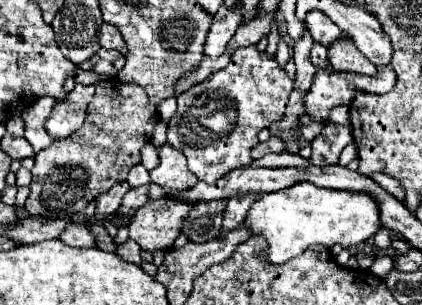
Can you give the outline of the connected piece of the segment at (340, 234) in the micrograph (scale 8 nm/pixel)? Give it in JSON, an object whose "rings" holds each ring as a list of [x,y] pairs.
{"rings":[[[300,183],[274,193],[264,193],[248,211],[244,225],[252,237],[262,237],[266,241],[268,247],[260,255],[272,263],[286,263],[312,245],[358,245],[380,229],[380,217],[376,201],[366,193],[334,191],[312,183]]]}

